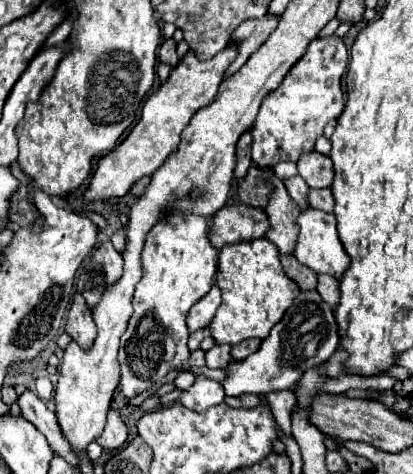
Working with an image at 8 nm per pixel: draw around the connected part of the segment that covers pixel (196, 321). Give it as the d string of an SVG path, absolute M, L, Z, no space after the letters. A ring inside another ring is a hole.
M214 285L214 287L210 289L210 293L204 295L198 303L194 303L192 309L188 311L188 317L186 317L188 331L190 331L190 333L196 333L196 331L208 327L210 321L212 321L212 317L214 317L214 313L216 313L216 309L220 307L220 303L222 303L222 299L220 299L220 289Z

